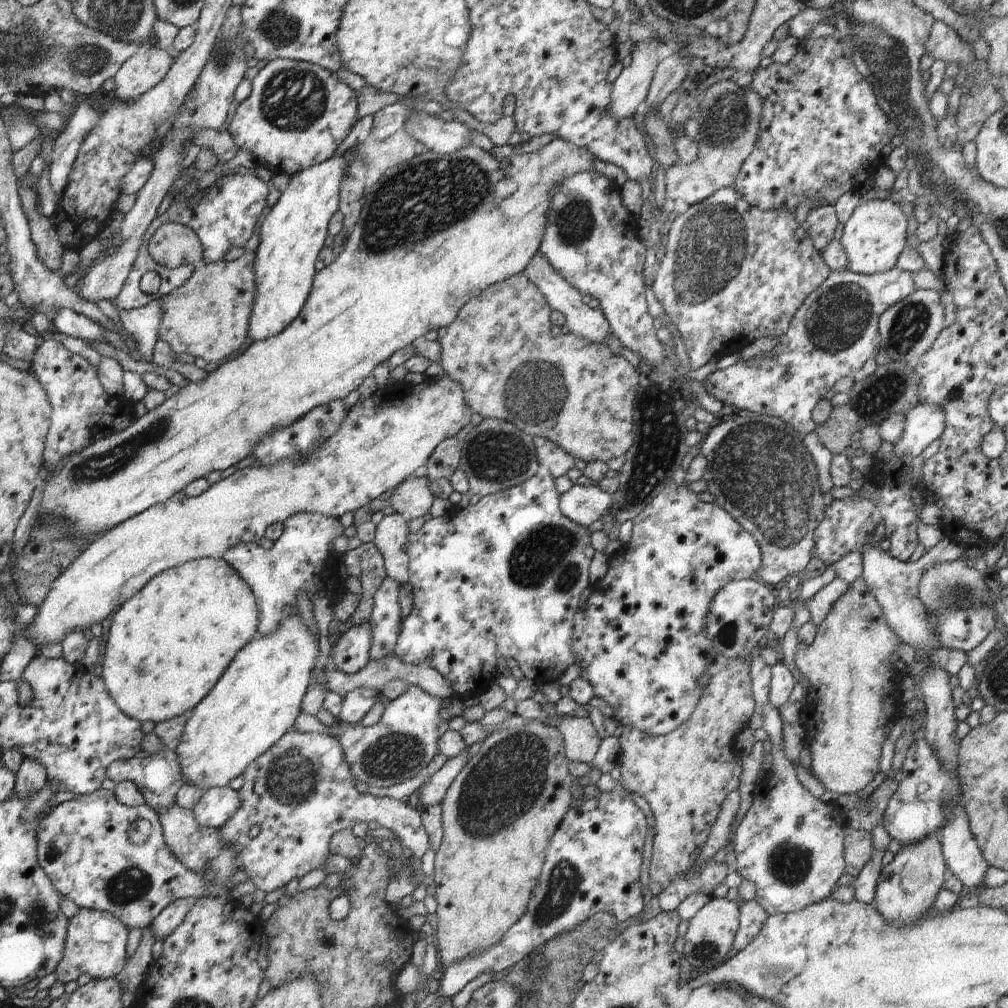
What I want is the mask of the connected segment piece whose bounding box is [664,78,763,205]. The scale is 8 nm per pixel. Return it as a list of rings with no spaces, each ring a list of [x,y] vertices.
[[[732,78],[716,82],[700,99],[696,116],[700,128],[697,158],[688,165],[677,162],[667,170],[664,198],[672,201],[681,198],[689,205],[694,205],[709,198],[719,189],[733,187],[742,164],[752,155],[759,140],[763,116],[763,98],[752,89],[751,84],[747,88],[740,88],[735,81]]]

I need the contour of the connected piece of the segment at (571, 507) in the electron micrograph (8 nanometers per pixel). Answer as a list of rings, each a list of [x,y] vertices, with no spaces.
[[[574,485],[560,496],[561,514],[591,529],[597,527],[612,506],[613,497],[598,485]]]

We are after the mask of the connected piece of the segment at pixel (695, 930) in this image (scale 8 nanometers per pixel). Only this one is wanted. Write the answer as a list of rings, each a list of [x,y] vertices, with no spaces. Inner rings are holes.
[[[711,896],[709,902],[688,922],[688,932],[684,936],[684,953],[686,960],[696,968],[706,968],[710,971],[725,964],[726,956],[730,952],[736,932],[739,928],[739,906],[729,902],[726,898]]]

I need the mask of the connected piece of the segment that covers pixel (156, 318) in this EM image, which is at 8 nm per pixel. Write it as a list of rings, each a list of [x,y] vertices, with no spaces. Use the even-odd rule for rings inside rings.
[[[153,301],[147,306],[139,307],[138,309],[123,310],[118,309],[116,306],[114,306],[114,308],[117,309],[118,314],[120,314],[125,332],[127,332],[127,334],[133,339],[133,342],[136,343],[135,345],[140,356],[144,358],[144,361],[152,363],[154,346],[156,346],[156,343],[159,341],[159,329],[163,318],[161,302]]]

